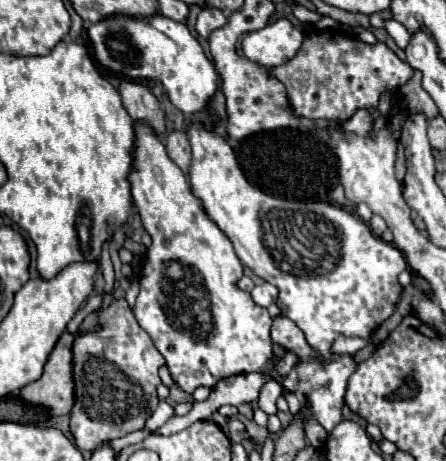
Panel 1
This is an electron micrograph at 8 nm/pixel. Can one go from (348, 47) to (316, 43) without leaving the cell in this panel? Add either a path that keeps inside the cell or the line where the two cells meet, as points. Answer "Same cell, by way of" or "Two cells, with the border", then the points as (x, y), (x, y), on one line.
Same cell, by way of (332, 39)

